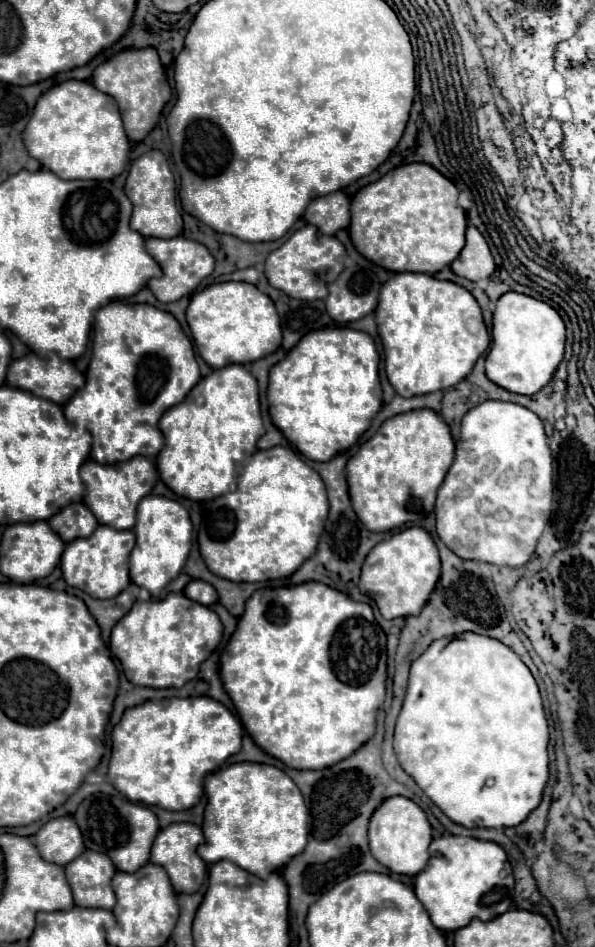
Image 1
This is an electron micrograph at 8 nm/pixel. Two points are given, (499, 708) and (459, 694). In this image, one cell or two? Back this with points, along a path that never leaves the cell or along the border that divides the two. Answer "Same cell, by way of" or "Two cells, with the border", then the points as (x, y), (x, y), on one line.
Same cell, by way of (479, 695)

